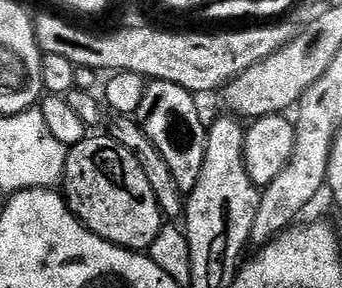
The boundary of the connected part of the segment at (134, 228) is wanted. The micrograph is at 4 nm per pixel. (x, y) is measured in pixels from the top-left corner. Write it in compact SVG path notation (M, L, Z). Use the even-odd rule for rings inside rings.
M87 135L79 144L72 146L65 155L65 175L63 178L63 196L69 202L69 209L78 217L85 226L89 228L95 235L99 235L104 241L109 241L112 245L117 245L121 249L132 249L134 251L148 251L151 243L155 243L155 235L159 235L161 226L163 224L163 214L155 191L151 187L151 183L147 183L147 175L143 171L143 167L139 163L139 159L131 151L127 151L127 147L123 147L123 143L117 141L116 136L109 135L109 137L93 137Z

